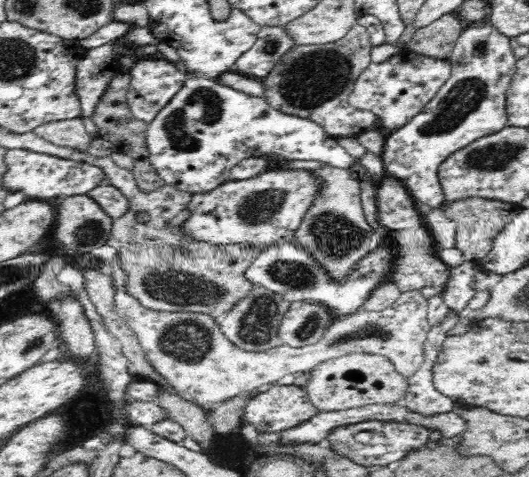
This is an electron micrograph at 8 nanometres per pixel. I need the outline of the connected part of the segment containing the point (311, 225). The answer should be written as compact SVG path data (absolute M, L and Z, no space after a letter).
M328 165L311 173L321 179L323 185L312 207L304 213L293 240L324 266L334 282L343 282L358 261L370 251L370 233L373 229L363 212L360 181L351 179L348 169Z

